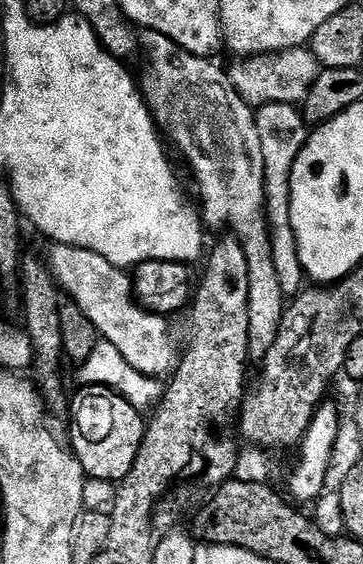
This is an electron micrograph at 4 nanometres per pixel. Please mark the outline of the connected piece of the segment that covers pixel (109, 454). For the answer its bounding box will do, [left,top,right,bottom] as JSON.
[68,385,147,480]

